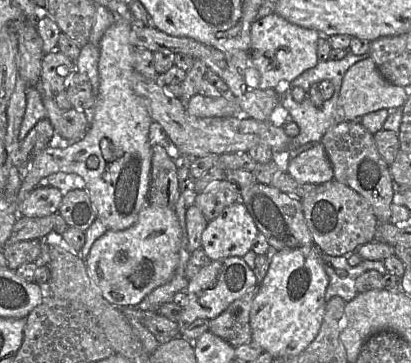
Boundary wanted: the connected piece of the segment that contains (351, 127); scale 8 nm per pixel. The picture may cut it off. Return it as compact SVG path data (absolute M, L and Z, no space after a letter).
M360 120L342 121L326 131L321 143L332 165L334 179L363 196L370 204L379 223L390 223L394 182L391 178L390 166L377 149L374 134L370 133Z

